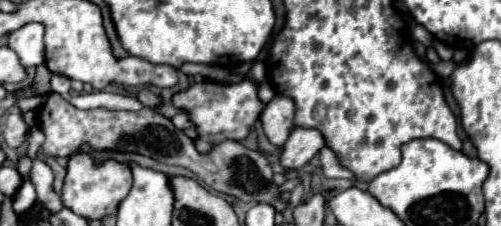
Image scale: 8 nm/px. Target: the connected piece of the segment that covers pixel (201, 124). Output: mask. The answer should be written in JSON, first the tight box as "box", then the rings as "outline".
{"box":[172,79,264,153],"outline":[[[242,79],[240,83],[218,83],[218,81],[200,81],[190,85],[186,91],[172,95],[172,105],[184,113],[188,113],[198,137],[196,149],[200,153],[208,153],[212,147],[222,141],[242,141],[254,129],[256,121],[262,115],[264,103],[258,97],[258,83],[252,79]]]}

